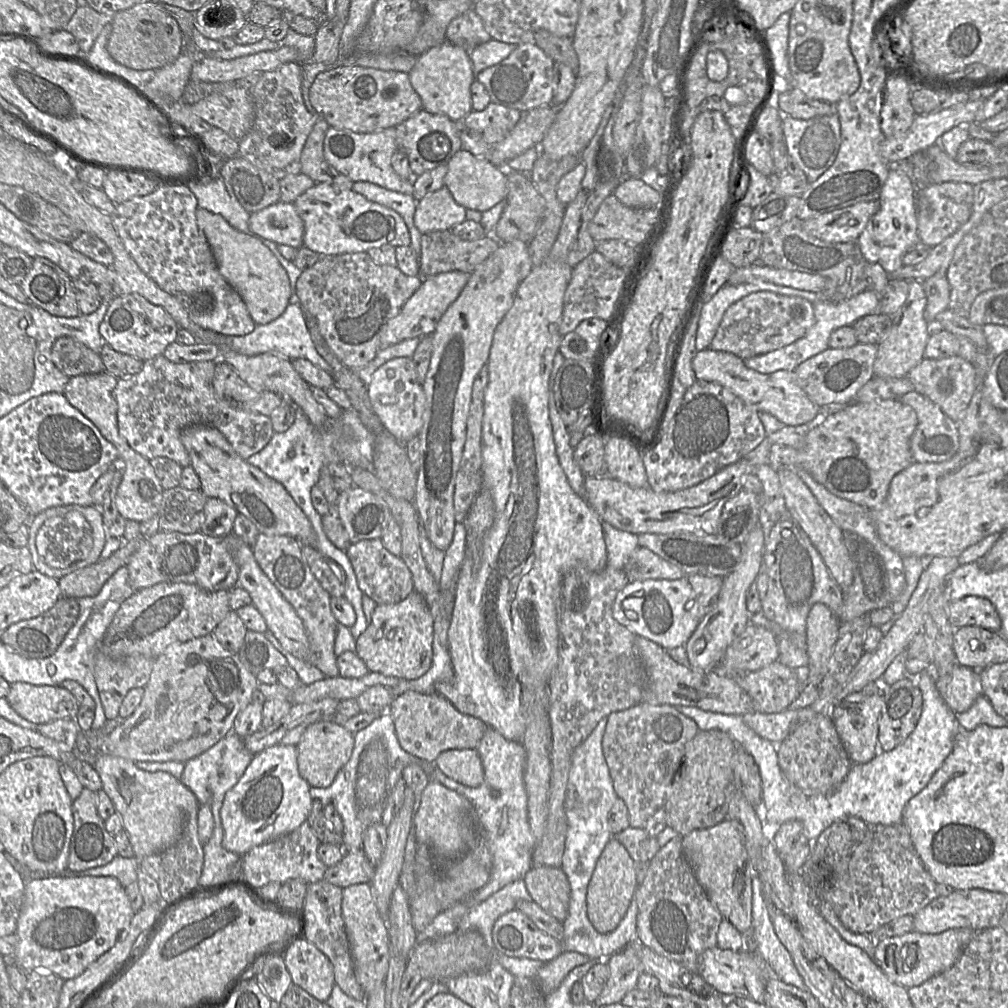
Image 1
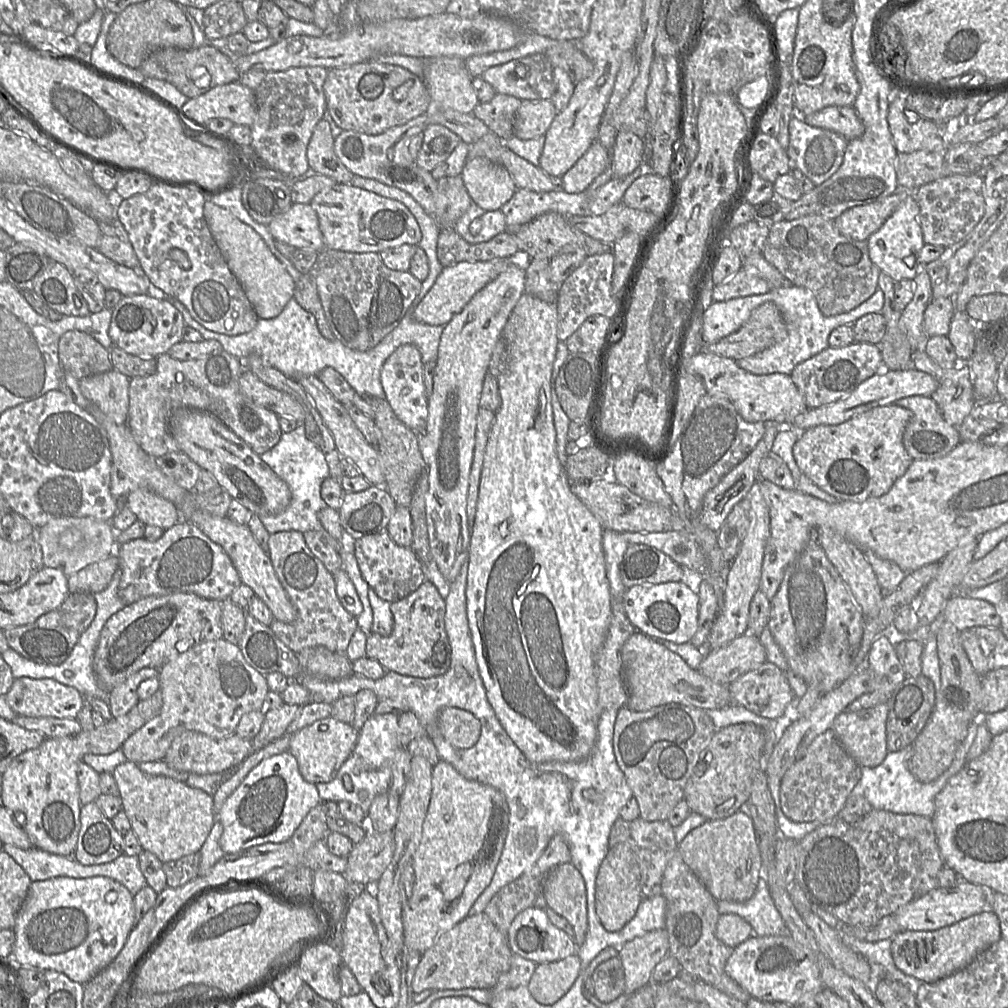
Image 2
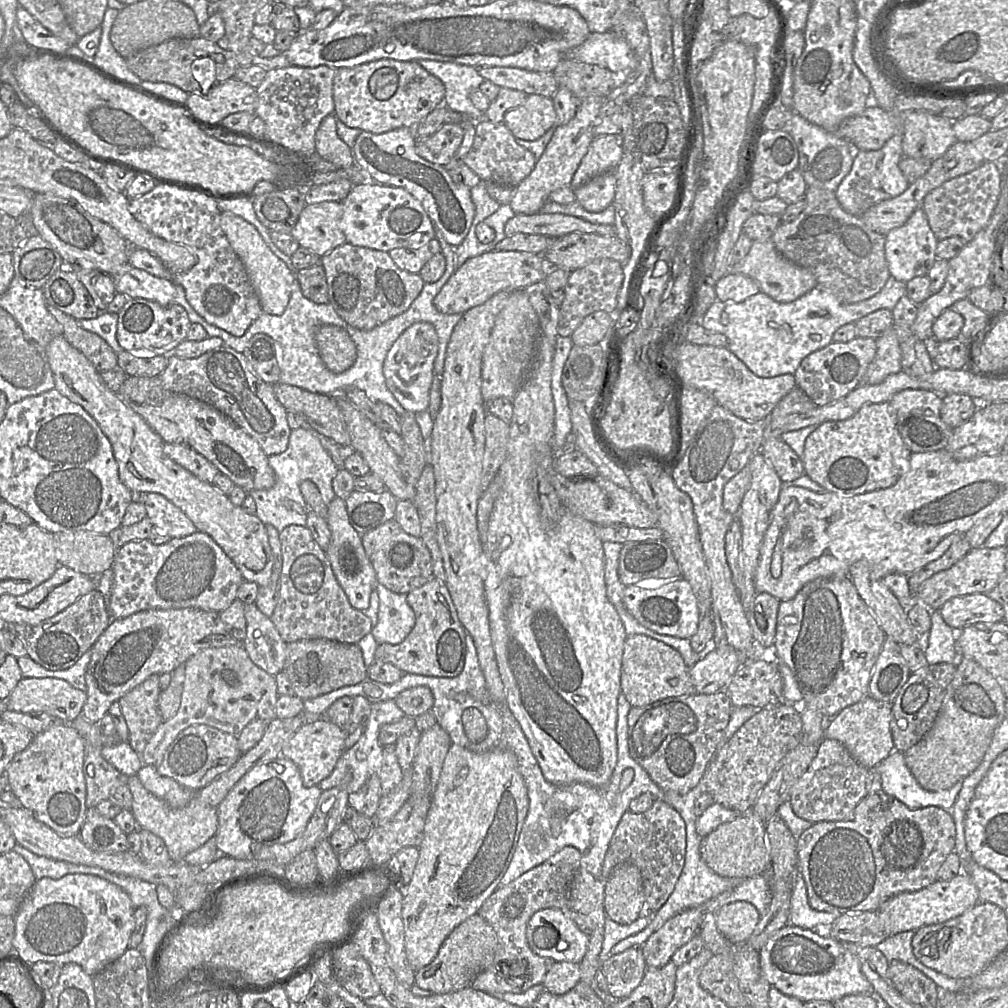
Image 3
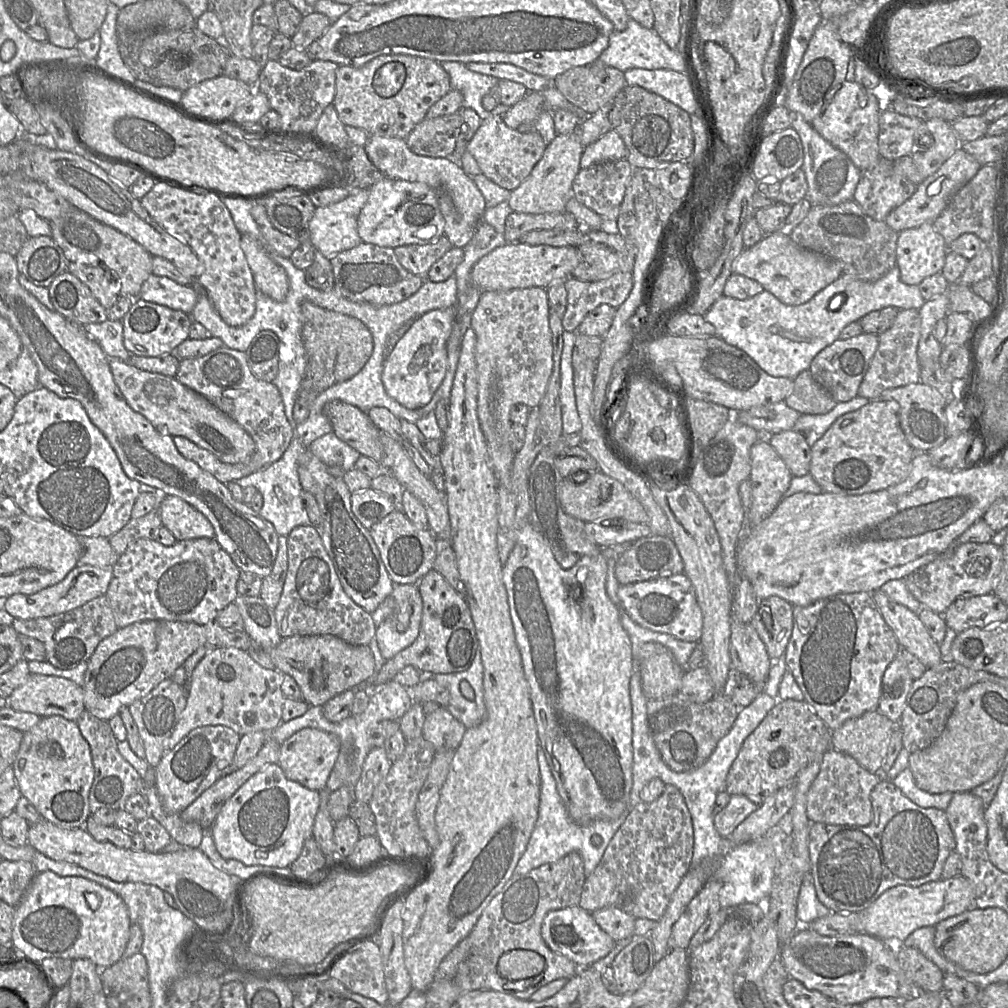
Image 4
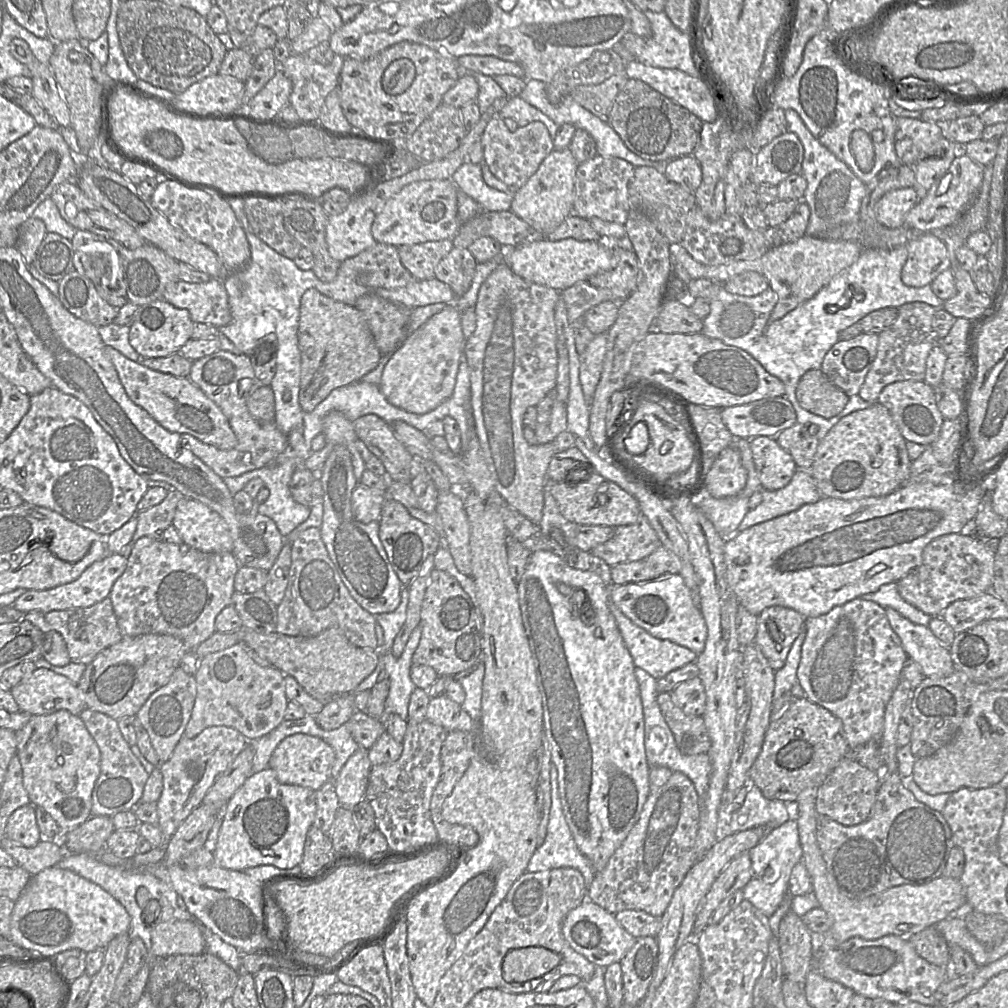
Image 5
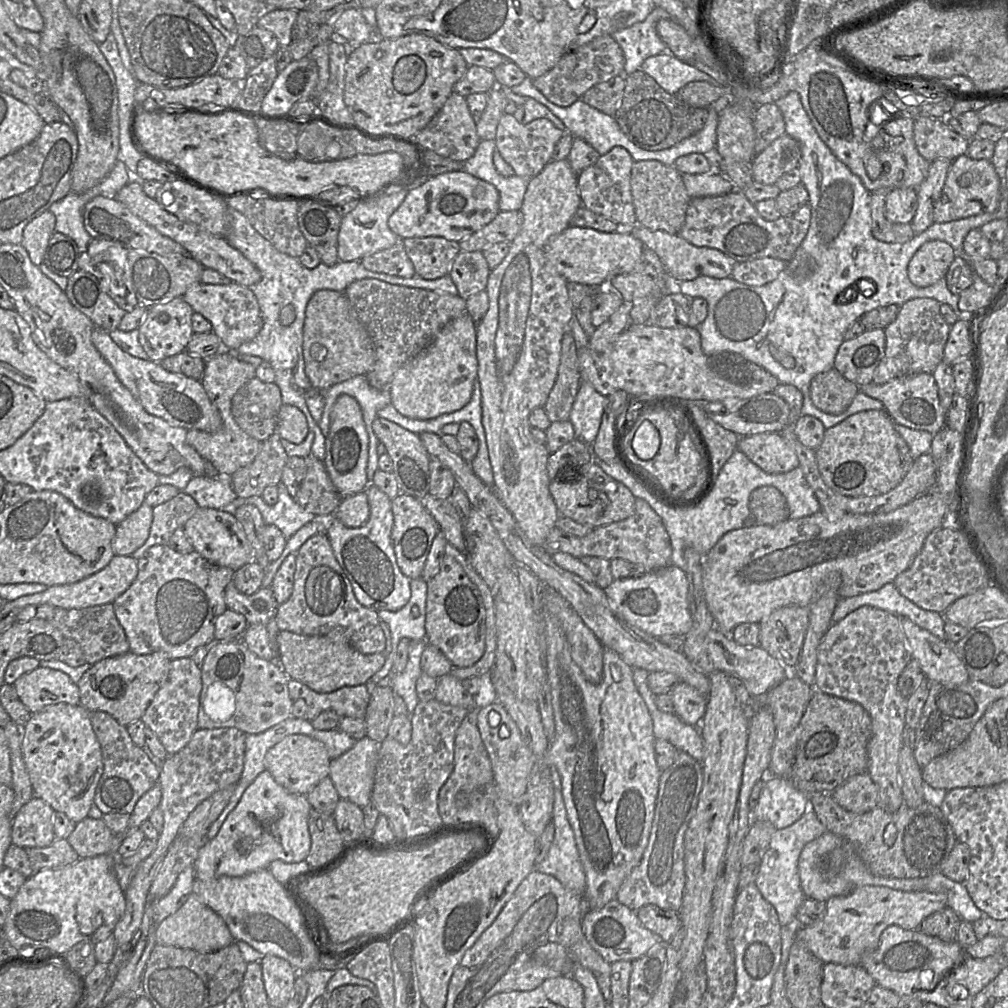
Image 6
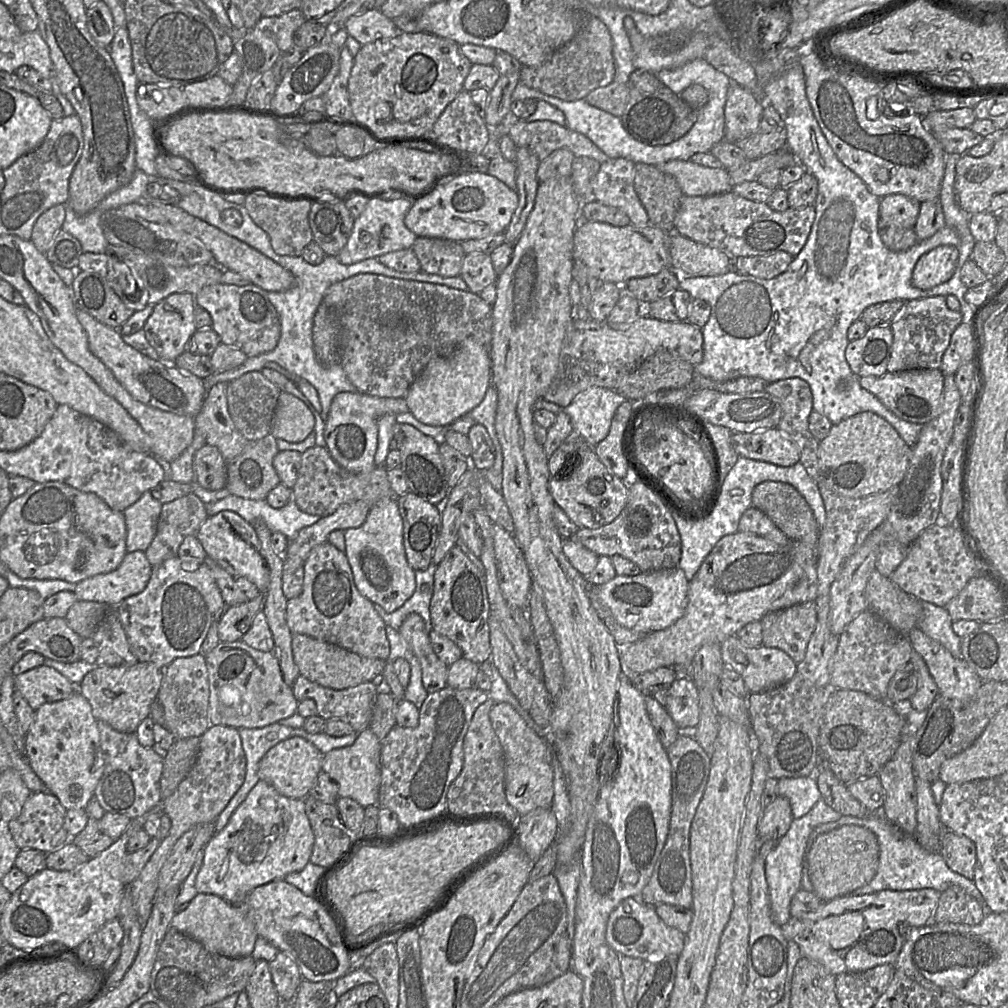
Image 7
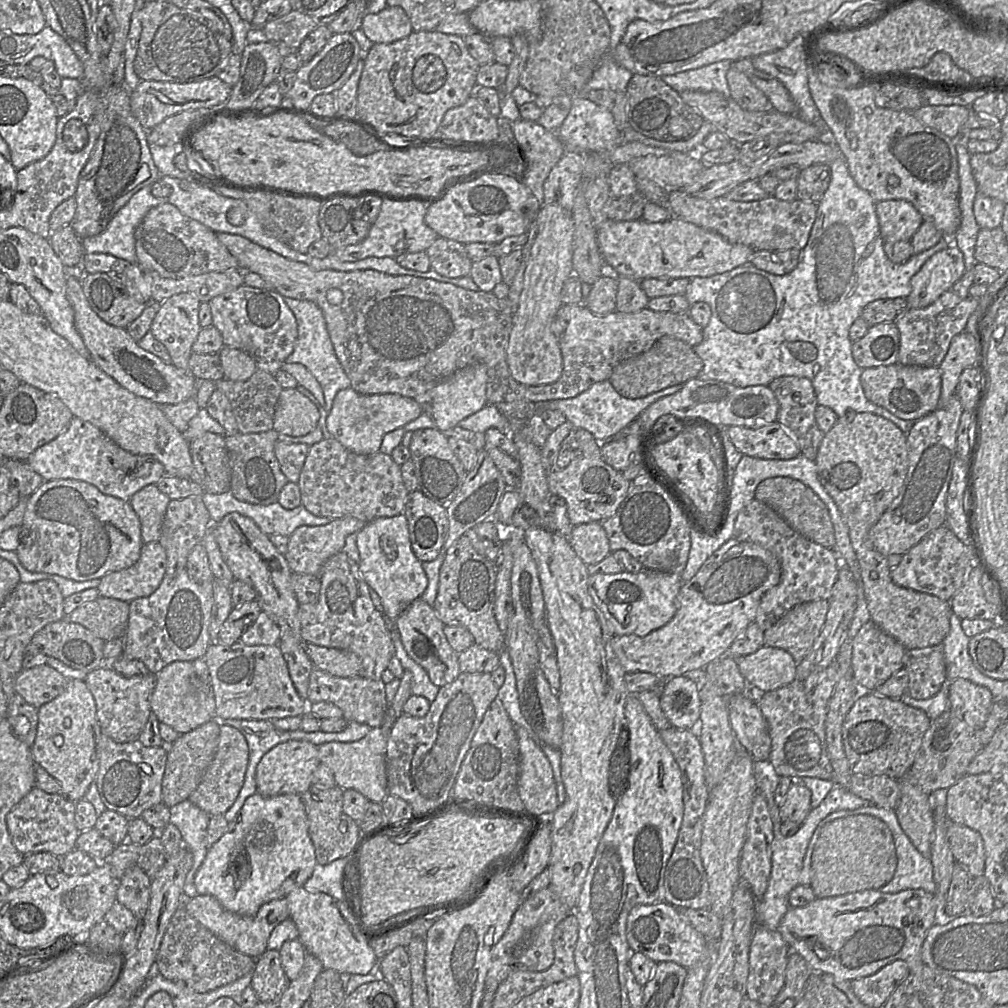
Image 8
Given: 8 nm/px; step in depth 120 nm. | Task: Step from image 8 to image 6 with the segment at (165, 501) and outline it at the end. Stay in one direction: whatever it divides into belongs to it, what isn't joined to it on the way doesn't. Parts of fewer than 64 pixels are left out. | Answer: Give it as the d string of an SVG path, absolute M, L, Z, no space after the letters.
M143 503L116 526L112 540L115 555L132 556L148 539L153 521L153 508Z

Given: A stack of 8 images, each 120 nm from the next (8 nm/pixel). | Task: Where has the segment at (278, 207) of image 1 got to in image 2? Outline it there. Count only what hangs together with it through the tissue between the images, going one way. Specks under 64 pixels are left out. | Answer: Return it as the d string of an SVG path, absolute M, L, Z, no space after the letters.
M293 203L290 209L268 224L276 241L297 249L321 251L325 248L318 216L310 204Z

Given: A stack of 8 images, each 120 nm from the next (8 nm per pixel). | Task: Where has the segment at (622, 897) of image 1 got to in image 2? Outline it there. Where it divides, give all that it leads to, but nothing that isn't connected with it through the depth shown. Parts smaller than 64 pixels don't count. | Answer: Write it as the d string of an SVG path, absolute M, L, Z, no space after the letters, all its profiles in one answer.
M625 843L609 846L599 867L595 889L595 910L604 929L608 932L622 929L634 917L642 899L641 872L636 855Z

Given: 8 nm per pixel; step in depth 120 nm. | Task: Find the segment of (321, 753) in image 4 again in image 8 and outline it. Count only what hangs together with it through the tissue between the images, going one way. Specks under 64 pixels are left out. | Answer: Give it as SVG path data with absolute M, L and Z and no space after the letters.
M297 740L281 743L267 752L257 765L257 793L267 798L280 795L301 796L312 785L312 775L319 764L317 746Z

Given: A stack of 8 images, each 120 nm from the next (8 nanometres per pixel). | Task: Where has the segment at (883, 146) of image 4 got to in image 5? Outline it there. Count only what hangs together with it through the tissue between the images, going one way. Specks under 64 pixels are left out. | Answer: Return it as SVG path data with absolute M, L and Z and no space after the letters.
M897 117L894 146L903 164L914 166L923 159L943 156L949 145L950 139L942 124Z

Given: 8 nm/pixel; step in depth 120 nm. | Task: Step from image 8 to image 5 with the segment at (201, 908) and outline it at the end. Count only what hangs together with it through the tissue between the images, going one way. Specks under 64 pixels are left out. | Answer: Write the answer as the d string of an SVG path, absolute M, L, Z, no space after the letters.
M196 921L161 922L152 929L152 955L199 955L205 952L205 940Z

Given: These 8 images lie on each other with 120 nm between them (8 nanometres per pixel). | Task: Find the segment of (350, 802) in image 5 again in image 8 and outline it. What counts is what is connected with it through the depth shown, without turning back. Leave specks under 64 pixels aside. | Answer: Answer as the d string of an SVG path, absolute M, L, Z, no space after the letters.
M388 707L380 727L372 728L365 737L354 742L328 742L317 746L319 763L329 767L336 785L343 790L354 789L370 802L382 803L388 795L386 752L387 738L397 720L397 715Z

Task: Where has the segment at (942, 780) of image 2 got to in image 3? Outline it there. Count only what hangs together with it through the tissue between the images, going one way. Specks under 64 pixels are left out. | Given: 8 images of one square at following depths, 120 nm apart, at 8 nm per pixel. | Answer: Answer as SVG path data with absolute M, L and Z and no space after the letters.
M893 751L873 769L876 769L881 776L881 790L911 809L935 806L947 812L952 811L963 785L963 782L958 782L944 790L925 790L910 772L904 754L900 751Z

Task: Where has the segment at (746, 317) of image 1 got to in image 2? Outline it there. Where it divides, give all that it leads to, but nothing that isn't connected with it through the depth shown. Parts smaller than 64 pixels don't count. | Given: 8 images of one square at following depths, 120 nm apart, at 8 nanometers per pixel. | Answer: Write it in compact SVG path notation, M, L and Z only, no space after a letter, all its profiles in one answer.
M765 302L752 311L749 319L737 331L715 343L705 344L704 351L738 361L782 341L787 334L787 326L778 307L773 302Z

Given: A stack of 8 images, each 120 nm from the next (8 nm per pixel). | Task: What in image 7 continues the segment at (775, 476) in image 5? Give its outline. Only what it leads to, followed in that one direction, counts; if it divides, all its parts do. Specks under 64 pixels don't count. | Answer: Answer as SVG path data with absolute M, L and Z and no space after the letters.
M778 427L752 433L734 432L731 444L739 456L789 467L799 462L799 449L795 442Z

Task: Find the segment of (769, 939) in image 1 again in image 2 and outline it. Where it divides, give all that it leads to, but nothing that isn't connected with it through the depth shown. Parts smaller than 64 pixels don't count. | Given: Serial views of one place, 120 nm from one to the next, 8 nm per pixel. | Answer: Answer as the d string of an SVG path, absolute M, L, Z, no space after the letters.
M760 877L753 896L746 902L717 901L721 914L737 914L752 927L754 936L788 935L783 919L775 907L765 878Z

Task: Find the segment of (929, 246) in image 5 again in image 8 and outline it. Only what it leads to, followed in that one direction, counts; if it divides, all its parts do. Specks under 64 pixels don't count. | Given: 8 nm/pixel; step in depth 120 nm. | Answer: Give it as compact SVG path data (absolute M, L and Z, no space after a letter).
M951 245L931 256L911 278L912 292L907 297L909 308L925 308L935 302L965 273L964 255Z

